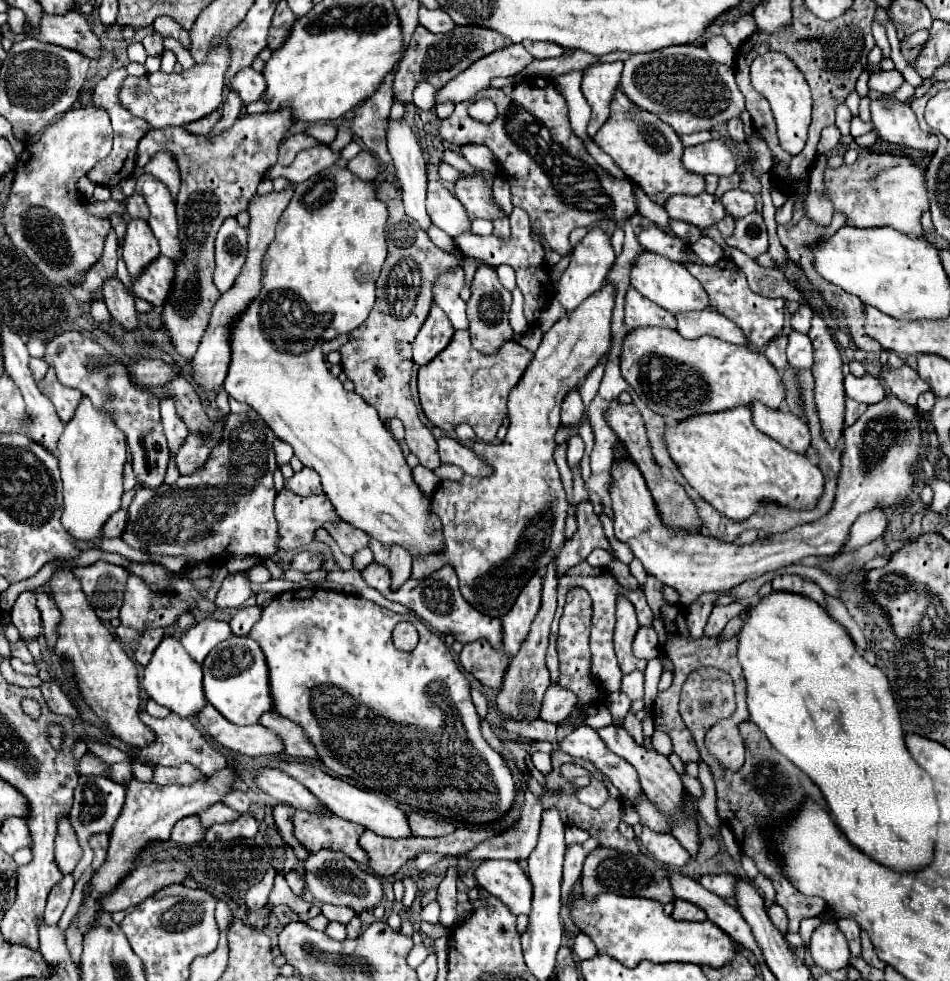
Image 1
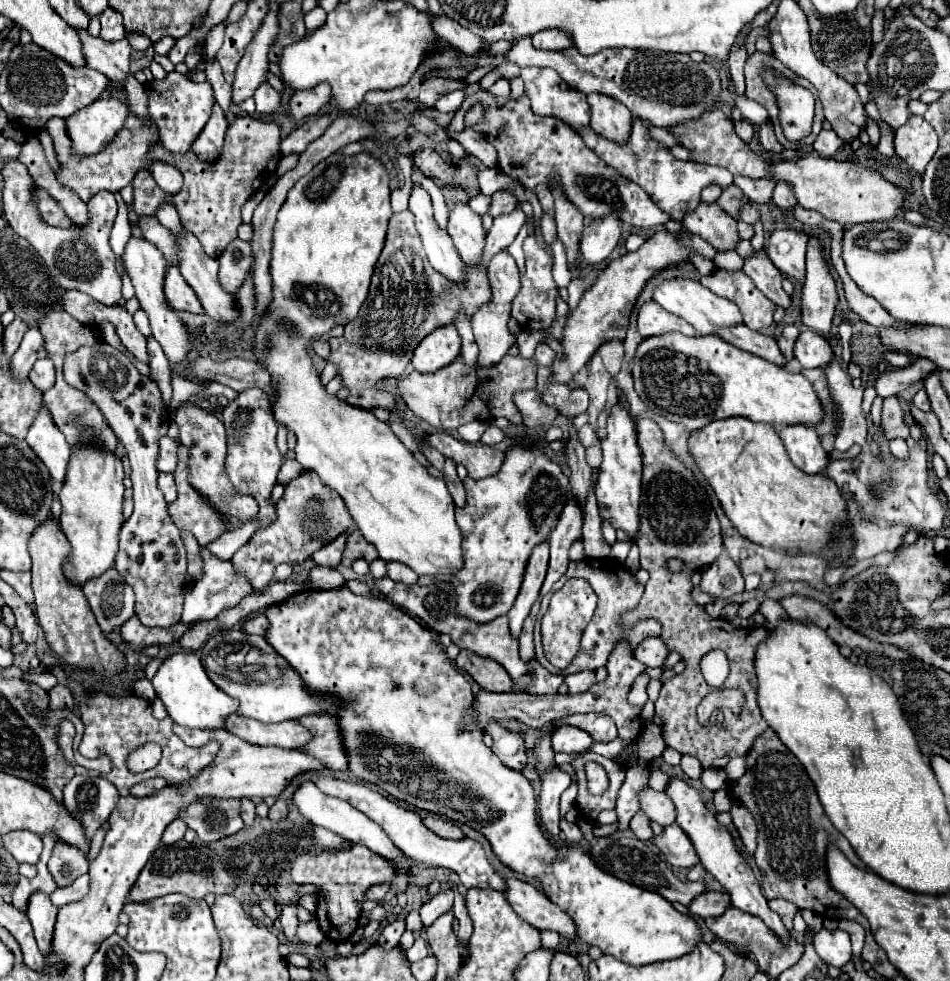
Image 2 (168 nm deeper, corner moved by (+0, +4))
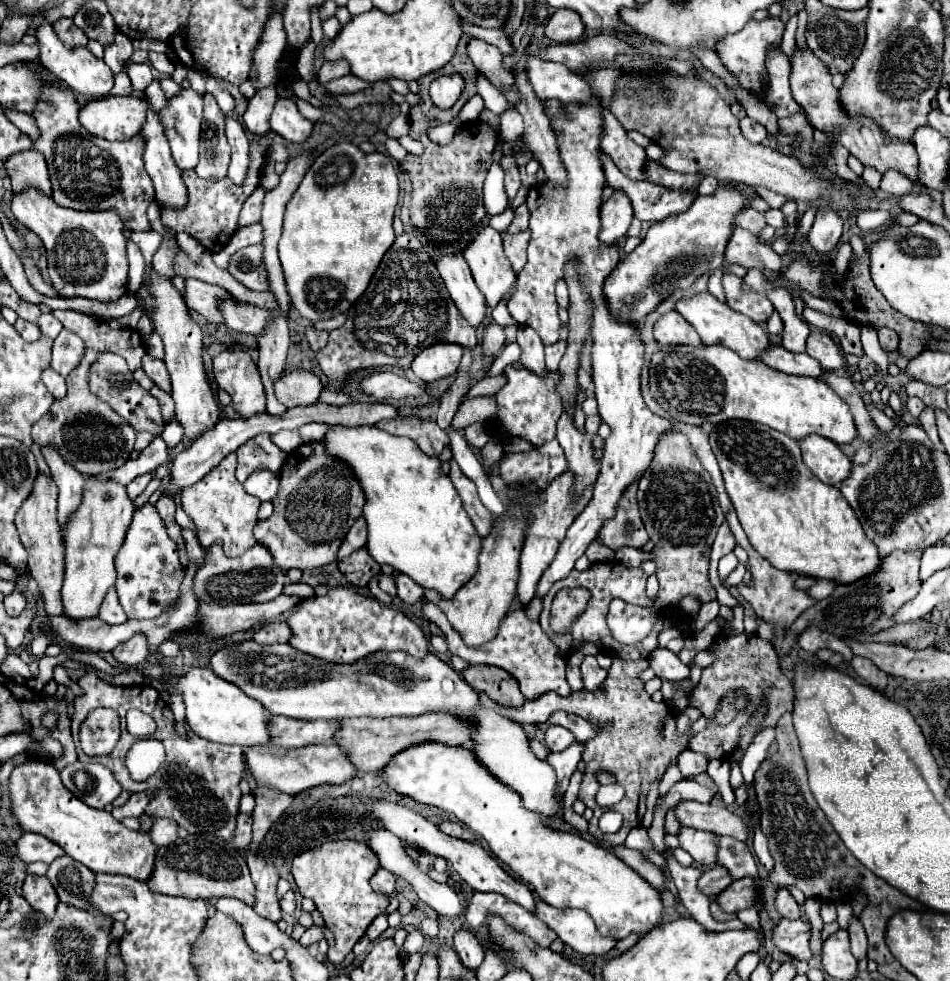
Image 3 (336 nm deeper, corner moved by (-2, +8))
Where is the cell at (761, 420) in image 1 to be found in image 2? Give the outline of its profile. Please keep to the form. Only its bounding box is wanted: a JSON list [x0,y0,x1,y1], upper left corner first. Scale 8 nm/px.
[778,425,828,473]

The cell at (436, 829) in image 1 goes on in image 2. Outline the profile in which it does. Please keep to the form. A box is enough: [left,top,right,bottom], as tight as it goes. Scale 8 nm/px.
[422,817,464,839]

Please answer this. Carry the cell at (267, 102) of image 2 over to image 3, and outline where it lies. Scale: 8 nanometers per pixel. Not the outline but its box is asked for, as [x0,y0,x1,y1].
[270,99,314,143]

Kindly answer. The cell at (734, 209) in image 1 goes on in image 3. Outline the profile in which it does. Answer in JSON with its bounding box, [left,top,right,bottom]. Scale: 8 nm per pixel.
[764,209,786,229]

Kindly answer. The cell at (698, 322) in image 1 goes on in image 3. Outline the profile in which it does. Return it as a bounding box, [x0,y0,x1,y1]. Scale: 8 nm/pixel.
[762,345,824,379]

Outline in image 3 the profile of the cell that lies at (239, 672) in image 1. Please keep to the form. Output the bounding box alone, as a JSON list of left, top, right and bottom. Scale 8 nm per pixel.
[210,639,562,819]

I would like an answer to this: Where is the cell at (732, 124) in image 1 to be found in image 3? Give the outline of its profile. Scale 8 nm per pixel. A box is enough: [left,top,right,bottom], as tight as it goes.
[740,117,768,143]

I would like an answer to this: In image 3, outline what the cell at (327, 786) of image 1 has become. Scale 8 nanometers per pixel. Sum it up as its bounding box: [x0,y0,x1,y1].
[372,801,536,915]

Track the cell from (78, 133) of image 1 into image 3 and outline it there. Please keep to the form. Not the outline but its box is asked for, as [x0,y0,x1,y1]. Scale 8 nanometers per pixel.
[80,95,148,141]

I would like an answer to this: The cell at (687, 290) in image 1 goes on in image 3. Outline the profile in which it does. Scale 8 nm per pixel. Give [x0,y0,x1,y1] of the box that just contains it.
[676,293,770,359]

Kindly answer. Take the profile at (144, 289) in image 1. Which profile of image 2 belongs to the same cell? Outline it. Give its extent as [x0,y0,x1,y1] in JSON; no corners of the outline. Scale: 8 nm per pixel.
[164,267,204,313]

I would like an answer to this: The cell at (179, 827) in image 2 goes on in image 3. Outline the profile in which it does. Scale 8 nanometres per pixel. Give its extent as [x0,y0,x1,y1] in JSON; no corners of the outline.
[148,819,178,847]

